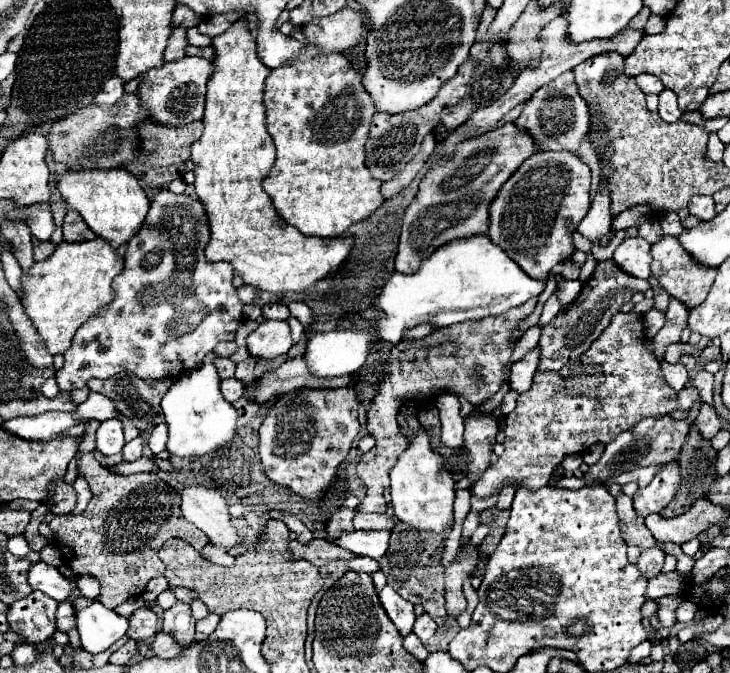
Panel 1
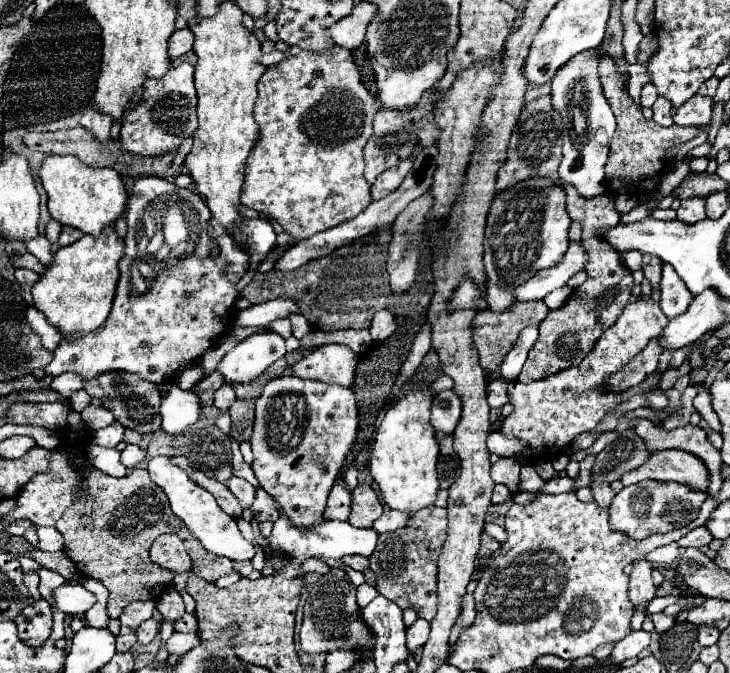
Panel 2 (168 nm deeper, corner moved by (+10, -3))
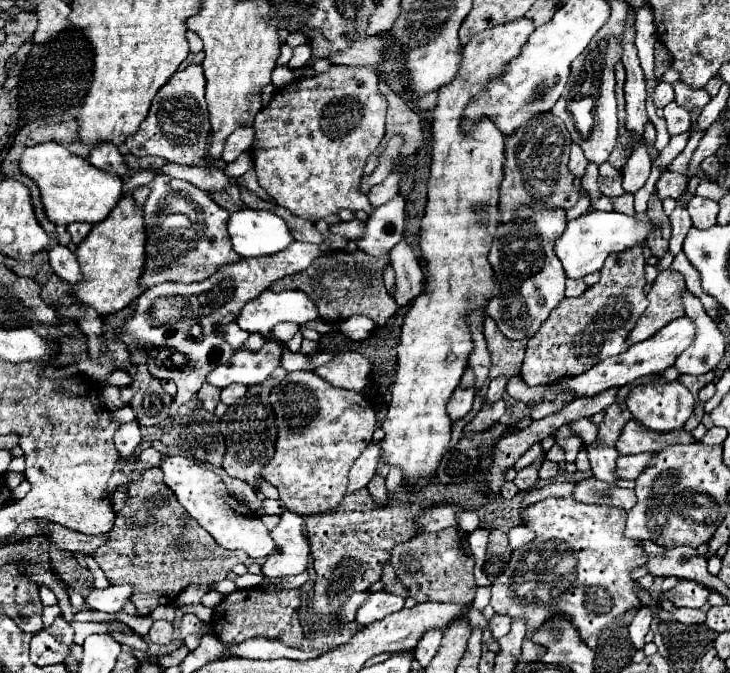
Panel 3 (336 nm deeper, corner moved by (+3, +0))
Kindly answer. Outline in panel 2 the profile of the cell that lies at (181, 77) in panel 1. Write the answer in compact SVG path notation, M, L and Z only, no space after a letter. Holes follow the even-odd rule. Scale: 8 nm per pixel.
M180 63L172 67L164 77L150 77L142 85L142 99L126 109L122 119L122 147L138 155L162 155L176 149L182 139L192 137L196 131L196 89L194 89L194 67Z

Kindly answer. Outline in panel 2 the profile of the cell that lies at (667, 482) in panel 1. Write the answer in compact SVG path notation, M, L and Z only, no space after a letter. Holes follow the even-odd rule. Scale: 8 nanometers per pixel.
M640 481L616 493L610 505L610 527L634 539L646 539L654 533L668 533L694 521L704 499L706 493L696 493L672 481Z

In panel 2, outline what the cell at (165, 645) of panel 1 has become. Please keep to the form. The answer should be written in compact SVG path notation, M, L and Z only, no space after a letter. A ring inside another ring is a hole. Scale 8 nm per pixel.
M174 631L168 641L160 643L160 647L164 647L168 651L168 655L184 655L190 647L194 647L198 643L200 643L200 639L198 639L196 633L178 633L178 631Z

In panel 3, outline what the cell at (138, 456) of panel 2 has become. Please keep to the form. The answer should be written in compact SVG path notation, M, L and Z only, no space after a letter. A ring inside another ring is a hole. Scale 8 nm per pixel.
M145 448L145 450L141 452L139 460L141 460L147 468L151 468L151 466L159 466L159 464L161 464L161 452L157 452L155 448Z

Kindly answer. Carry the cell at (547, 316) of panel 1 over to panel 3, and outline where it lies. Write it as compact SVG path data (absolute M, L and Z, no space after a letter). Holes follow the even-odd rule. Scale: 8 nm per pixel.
M493 378L489 382L489 388L487 388L487 394L485 394L485 402L489 406L493 406L497 400L501 400L503 392L505 392L505 386L507 386L507 380L505 378Z

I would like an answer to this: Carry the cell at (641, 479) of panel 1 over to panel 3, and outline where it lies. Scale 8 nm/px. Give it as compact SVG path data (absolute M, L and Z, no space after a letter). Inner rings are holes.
M619 454L619 458L617 458L617 478L635 480L641 474L641 470L647 466L651 456L653 454L633 454L633 456Z

